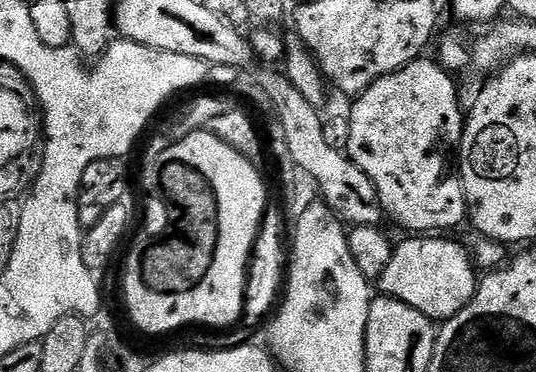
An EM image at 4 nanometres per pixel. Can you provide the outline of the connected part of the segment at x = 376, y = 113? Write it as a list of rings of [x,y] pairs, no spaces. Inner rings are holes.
[[[419,57],[406,67],[401,67],[396,73],[380,77],[365,93],[353,100],[354,108],[350,111],[350,140],[344,144],[344,147],[349,154],[350,160],[356,165],[360,165],[360,169],[364,169],[364,173],[368,173],[368,177],[378,194],[378,200],[383,212],[389,218],[391,215],[406,230],[406,233],[450,233],[453,232],[450,231],[453,227],[458,227],[461,223],[465,224],[468,219],[466,194],[462,188],[462,177],[456,166],[455,159],[456,148],[462,142],[464,107],[462,111],[461,105],[458,104],[458,87],[454,84],[455,76],[447,71],[441,62],[435,61],[433,58],[431,58],[432,60],[426,58]]]

